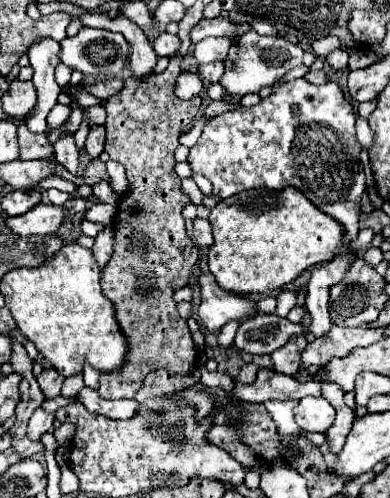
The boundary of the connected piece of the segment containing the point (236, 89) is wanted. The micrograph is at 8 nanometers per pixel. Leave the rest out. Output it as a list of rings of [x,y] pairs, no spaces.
[[[248,30],[246,34],[242,34],[232,42],[230,54],[224,62],[226,70],[224,70],[224,76],[220,78],[220,84],[226,88],[228,94],[234,94],[234,96],[258,94],[262,88],[278,82],[288,70],[292,70],[294,66],[300,66],[302,56],[304,56],[304,50],[300,48],[300,44],[292,44],[284,38],[260,36],[258,32]]]

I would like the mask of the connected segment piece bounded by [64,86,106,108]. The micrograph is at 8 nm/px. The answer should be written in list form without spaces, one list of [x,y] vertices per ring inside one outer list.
[[[66,86],[64,90],[68,90],[68,94],[70,96],[74,96],[76,98],[76,102],[78,102],[78,106],[82,106],[82,108],[88,108],[88,106],[94,106],[94,104],[106,104],[104,100],[98,100],[96,96],[92,96],[92,94],[88,94],[84,88],[80,88],[80,86]]]

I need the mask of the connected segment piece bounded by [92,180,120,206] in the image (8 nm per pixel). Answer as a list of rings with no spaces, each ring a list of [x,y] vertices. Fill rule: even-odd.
[[[106,180],[96,182],[96,184],[92,186],[92,190],[94,190],[94,196],[98,196],[98,198],[100,198],[102,202],[106,202],[106,204],[116,206],[118,200],[120,200],[120,196],[116,196],[116,194],[112,192],[112,188],[110,188],[110,184],[108,184]]]

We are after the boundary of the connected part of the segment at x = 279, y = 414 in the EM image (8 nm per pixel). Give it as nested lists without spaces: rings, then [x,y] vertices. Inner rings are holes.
[[[266,400],[264,406],[272,414],[274,422],[278,424],[278,432],[284,432],[284,434],[300,432],[298,424],[294,424],[294,414],[292,414],[292,410],[296,406],[294,400]]]

